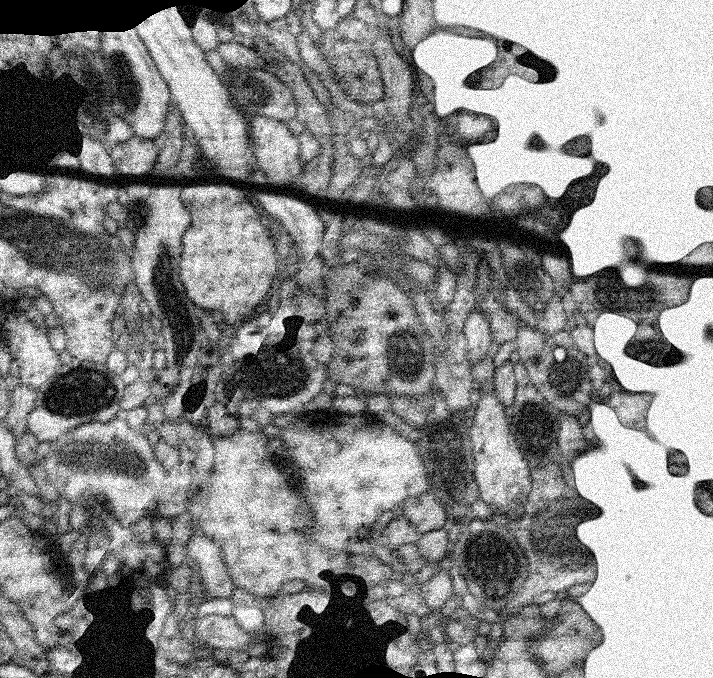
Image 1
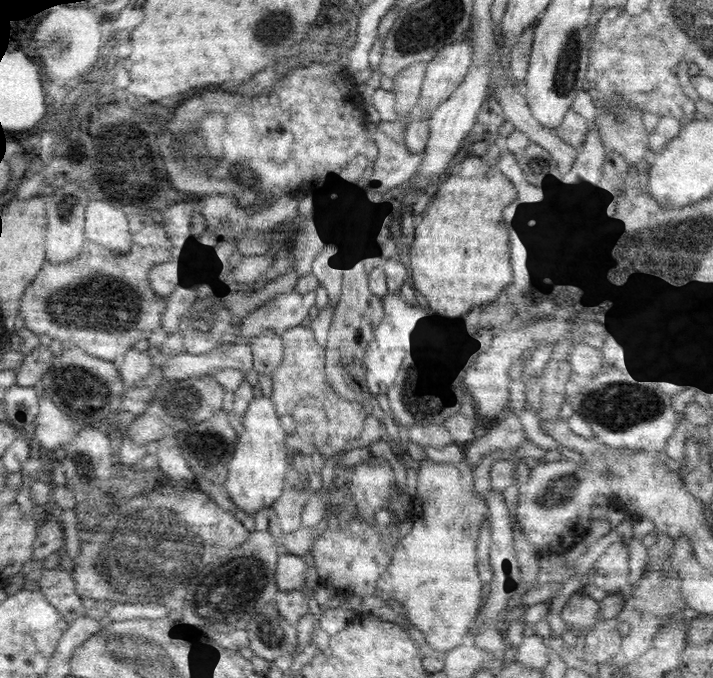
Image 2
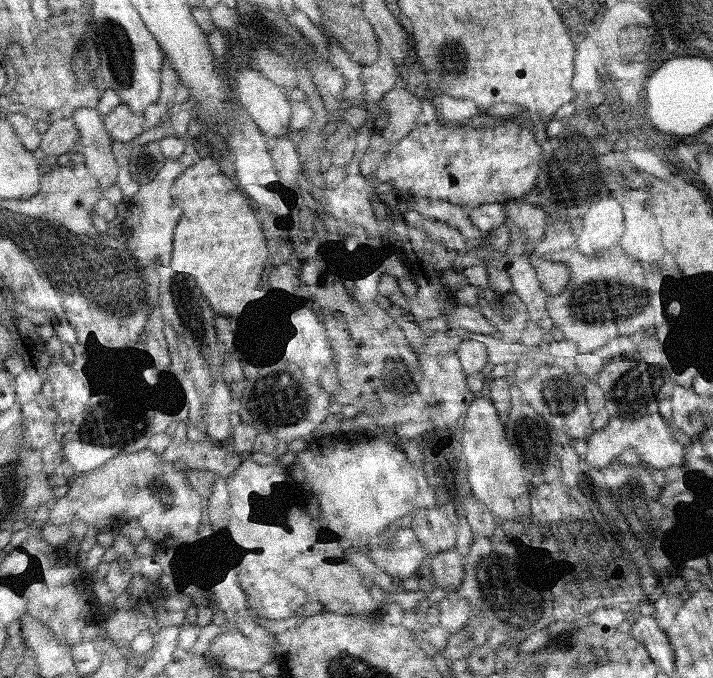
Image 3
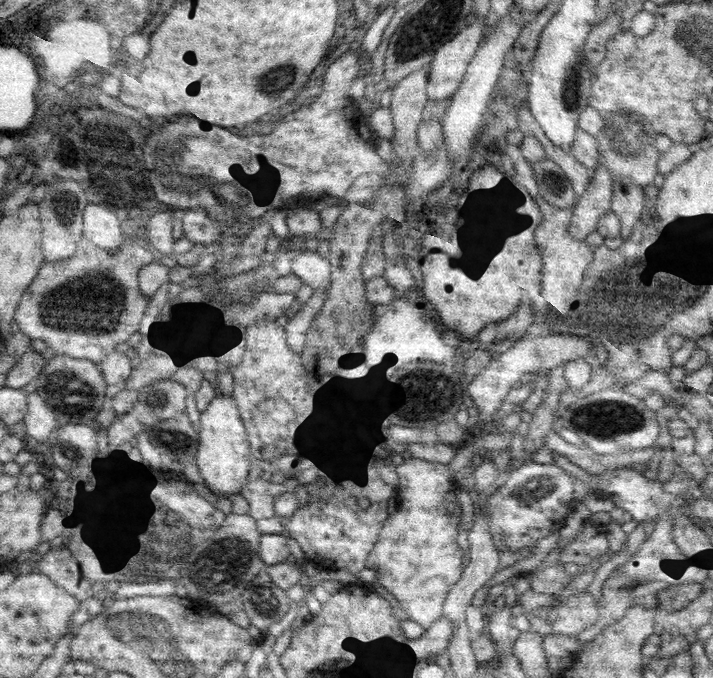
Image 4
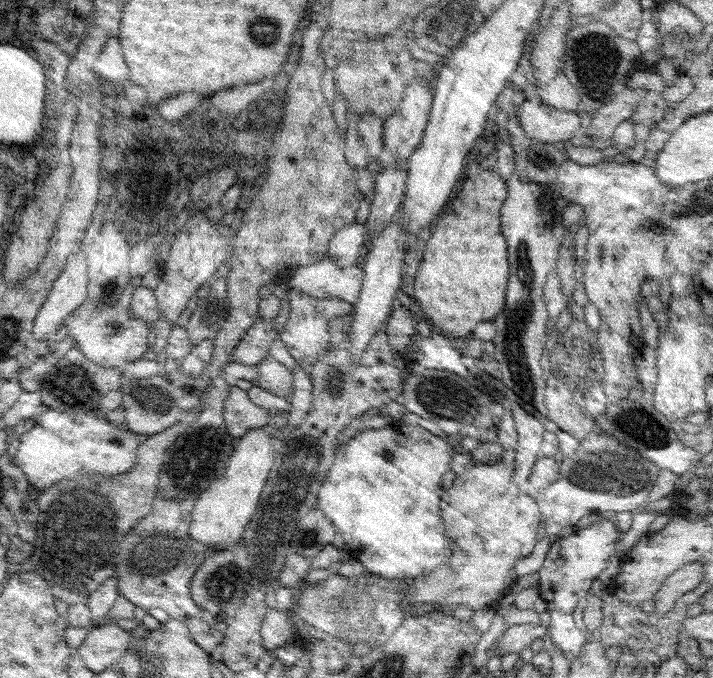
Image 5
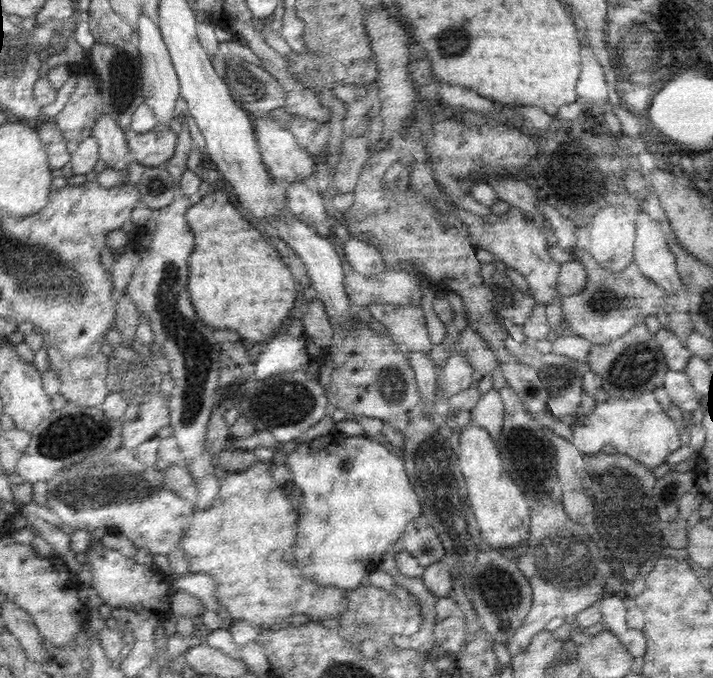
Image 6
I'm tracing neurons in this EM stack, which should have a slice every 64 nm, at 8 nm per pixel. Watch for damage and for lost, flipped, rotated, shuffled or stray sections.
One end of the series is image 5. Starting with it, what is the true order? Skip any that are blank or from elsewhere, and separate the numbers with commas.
5, 6, 1, 3, 2, 4

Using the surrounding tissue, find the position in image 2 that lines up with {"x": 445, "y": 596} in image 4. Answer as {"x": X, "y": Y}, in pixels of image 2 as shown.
{"x": 465, "y": 625}

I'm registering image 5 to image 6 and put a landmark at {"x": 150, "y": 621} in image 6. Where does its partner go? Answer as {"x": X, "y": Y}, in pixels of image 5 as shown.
{"x": 556, "y": 595}

